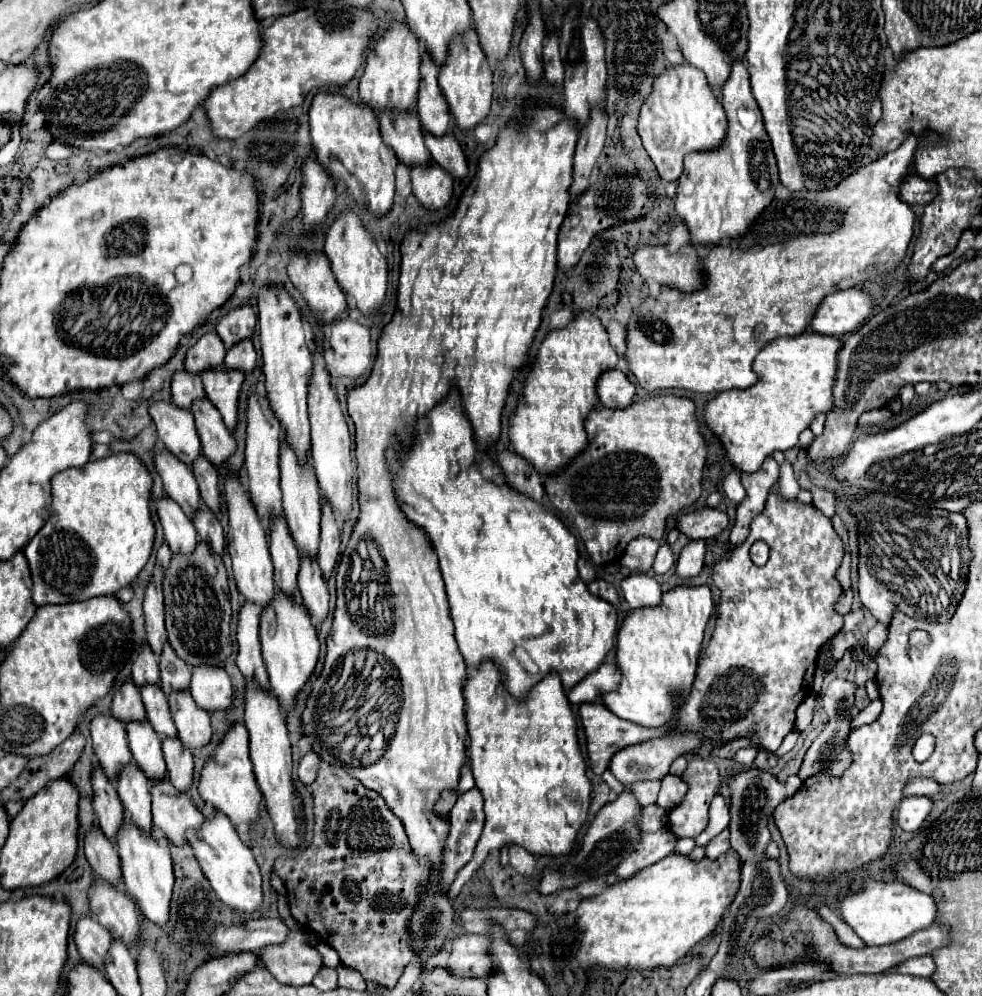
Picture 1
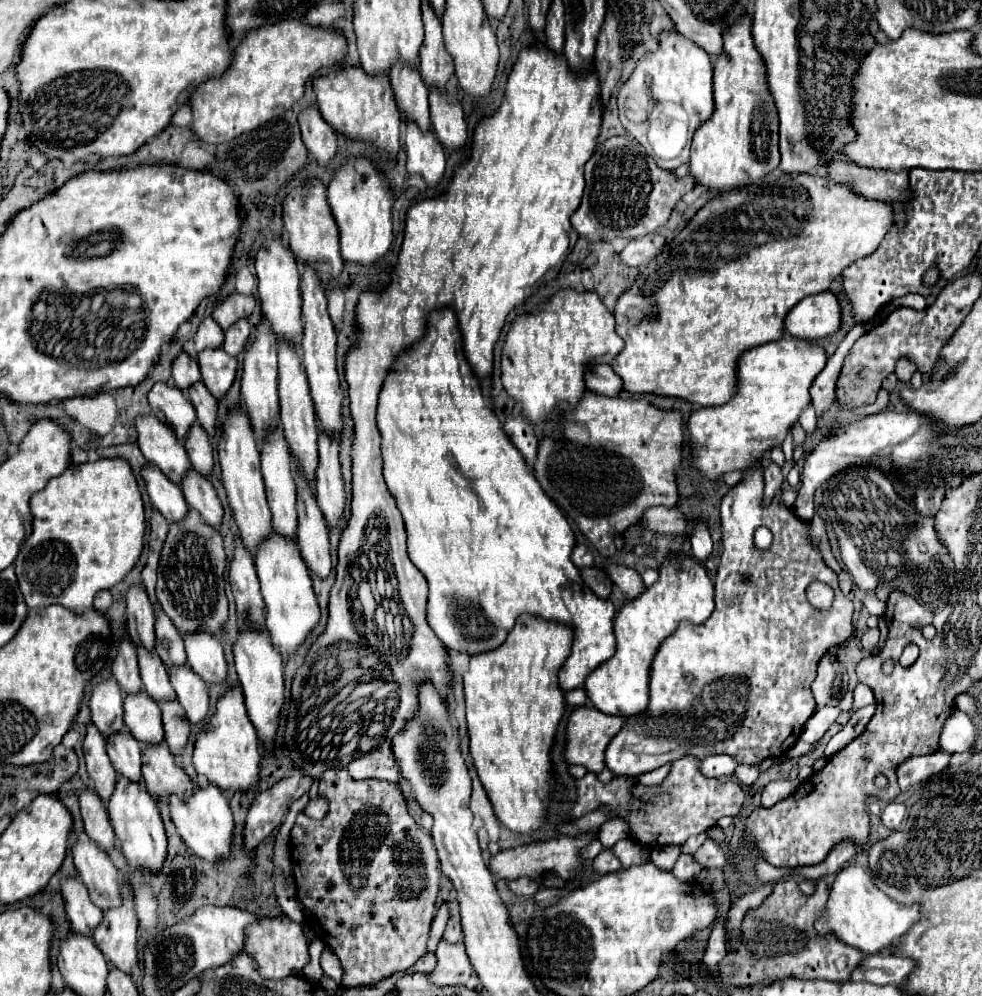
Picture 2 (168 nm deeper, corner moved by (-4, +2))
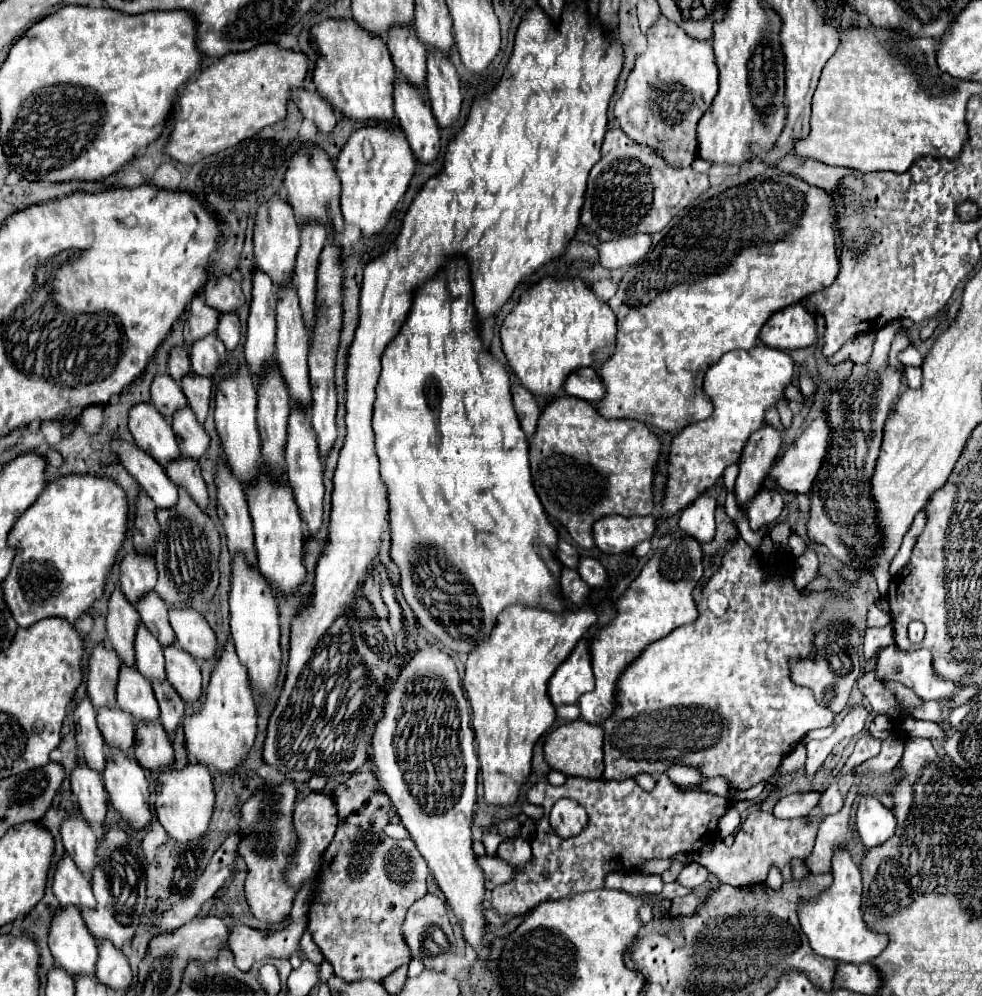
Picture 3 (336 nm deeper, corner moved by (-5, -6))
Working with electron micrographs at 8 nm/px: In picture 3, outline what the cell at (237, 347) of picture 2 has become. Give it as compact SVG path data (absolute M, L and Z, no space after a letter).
M236 313L232 315L220 315L220 325L216 335L222 339L222 343L226 345L228 351L236 349L240 343L240 319Z

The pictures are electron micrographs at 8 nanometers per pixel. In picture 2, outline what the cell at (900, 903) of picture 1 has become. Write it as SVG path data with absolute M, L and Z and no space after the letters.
M859 865L843 867L829 891L827 905L821 917L815 921L815 931L821 937L835 935L837 941L859 949L865 955L889 949L915 921L919 919L919 907L903 907L883 895L871 881L871 875Z

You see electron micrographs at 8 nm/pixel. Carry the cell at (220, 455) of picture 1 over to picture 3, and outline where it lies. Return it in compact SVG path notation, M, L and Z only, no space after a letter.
M186 375L186 379L182 379L182 391L188 399L188 407L196 413L198 421L204 423L208 409L210 409L210 397L212 397L212 381L200 375Z

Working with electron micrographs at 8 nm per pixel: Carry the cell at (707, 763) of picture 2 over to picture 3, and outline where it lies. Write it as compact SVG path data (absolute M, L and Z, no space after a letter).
M678 765L678 767L672 767L668 771L668 777L680 785L680 787L698 787L706 777L702 777L694 767L686 767L686 765Z

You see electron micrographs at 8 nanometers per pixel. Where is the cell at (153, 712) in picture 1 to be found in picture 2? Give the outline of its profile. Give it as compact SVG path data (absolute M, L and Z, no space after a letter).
M141 645L139 649L139 669L141 669L141 681L143 681L143 689L157 701L171 701L175 699L175 691L169 683L169 675L167 675L167 667L161 661L161 657L155 651L149 651Z

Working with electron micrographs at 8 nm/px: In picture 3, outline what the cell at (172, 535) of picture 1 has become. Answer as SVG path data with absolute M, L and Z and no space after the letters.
M114 441L114 451L120 457L120 463L138 481L138 485L156 503L158 509L172 509L178 505L178 487L170 483L166 469L160 463L154 463L150 455L138 451L136 445L122 441Z

